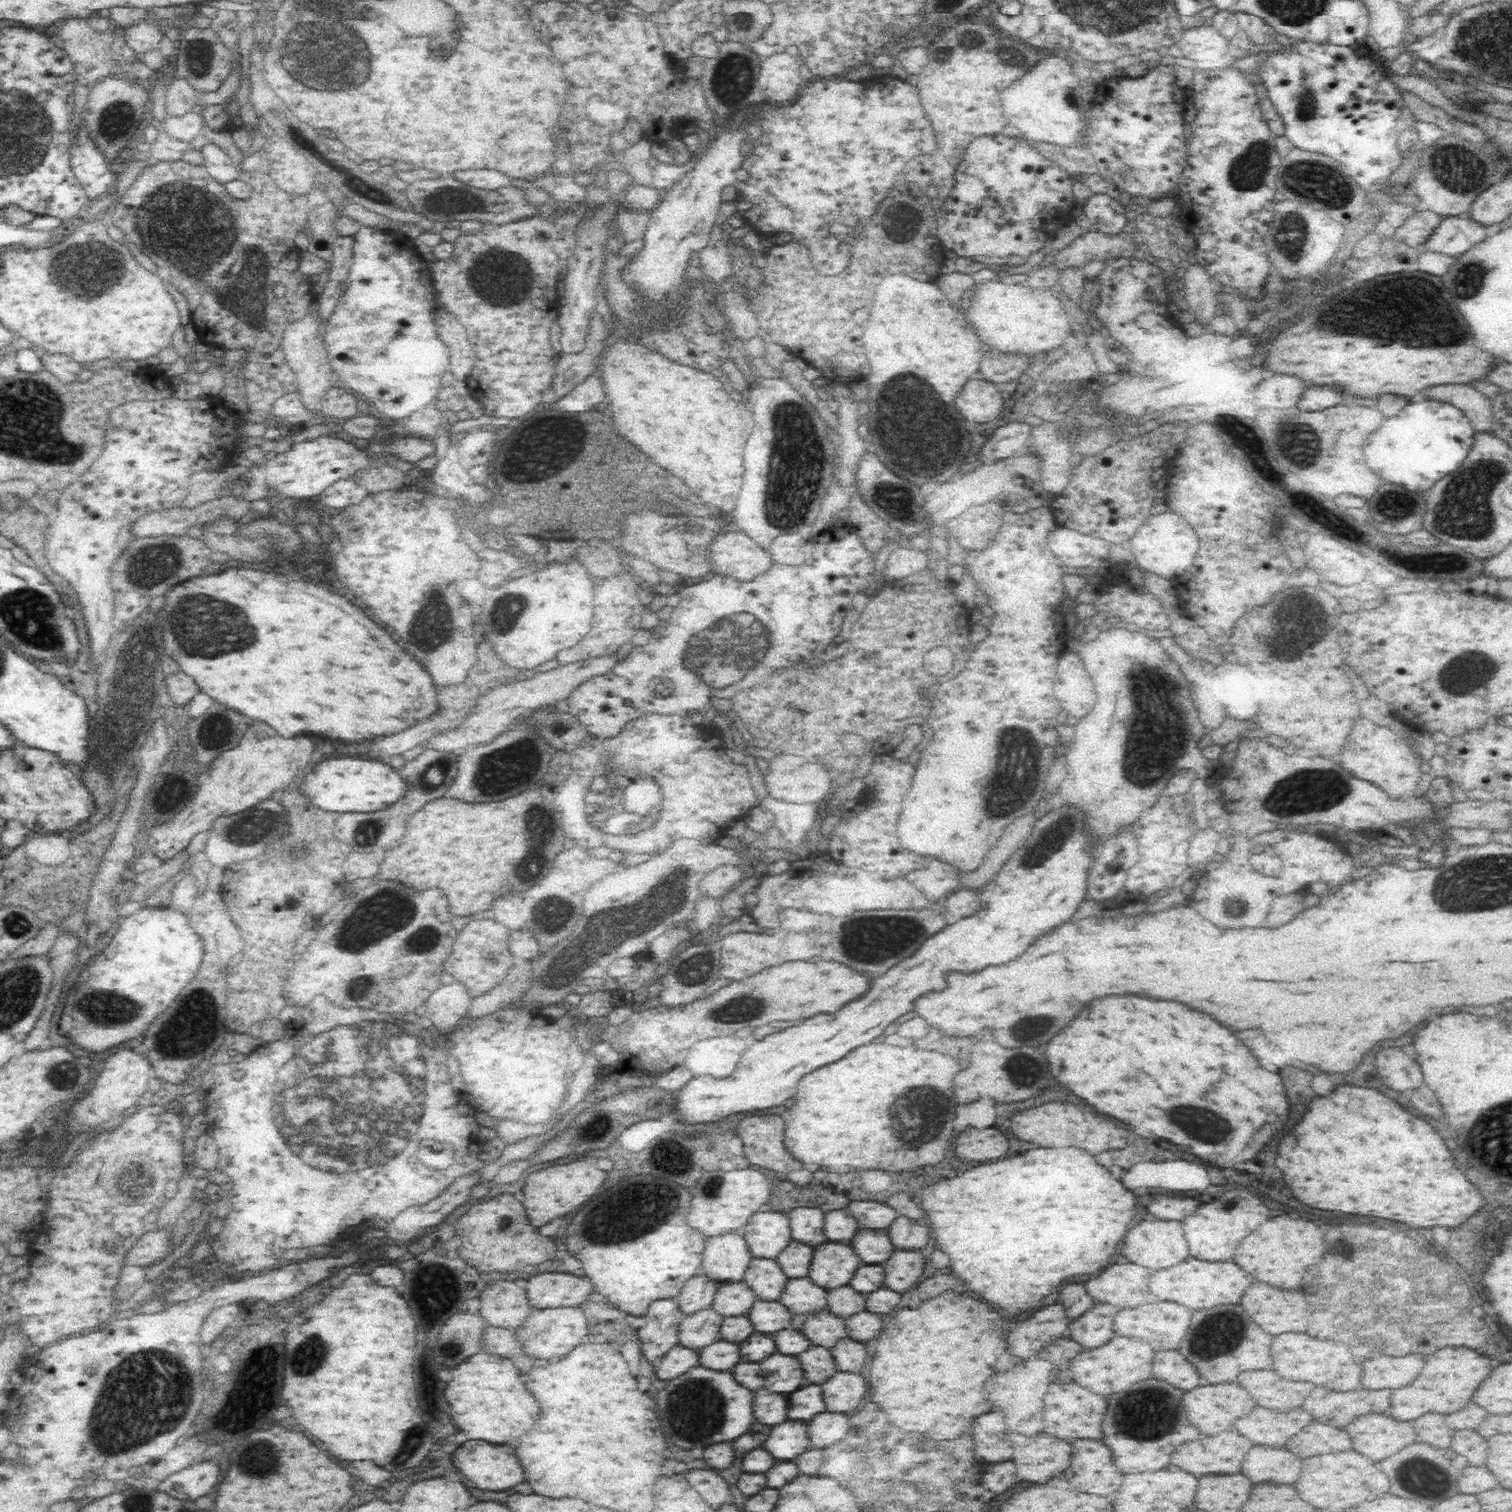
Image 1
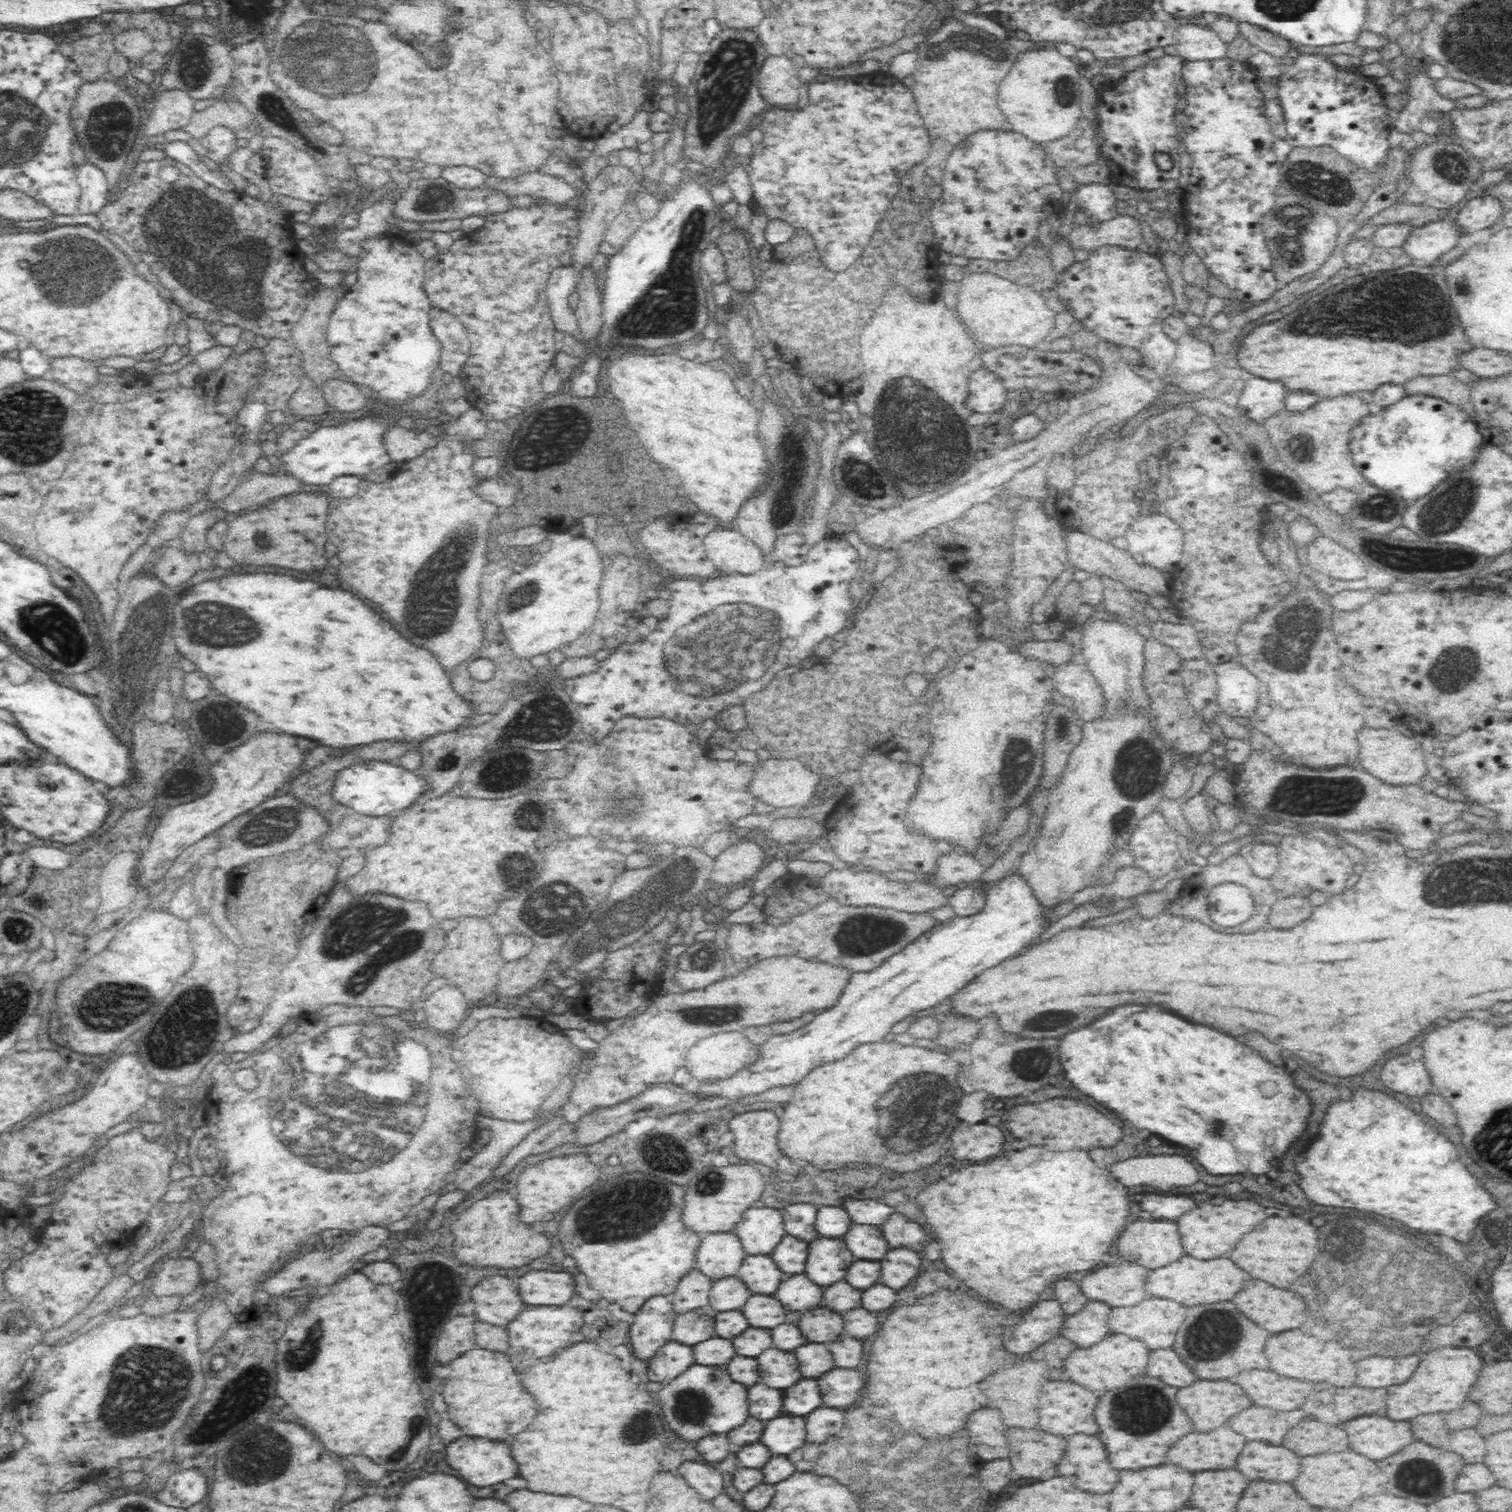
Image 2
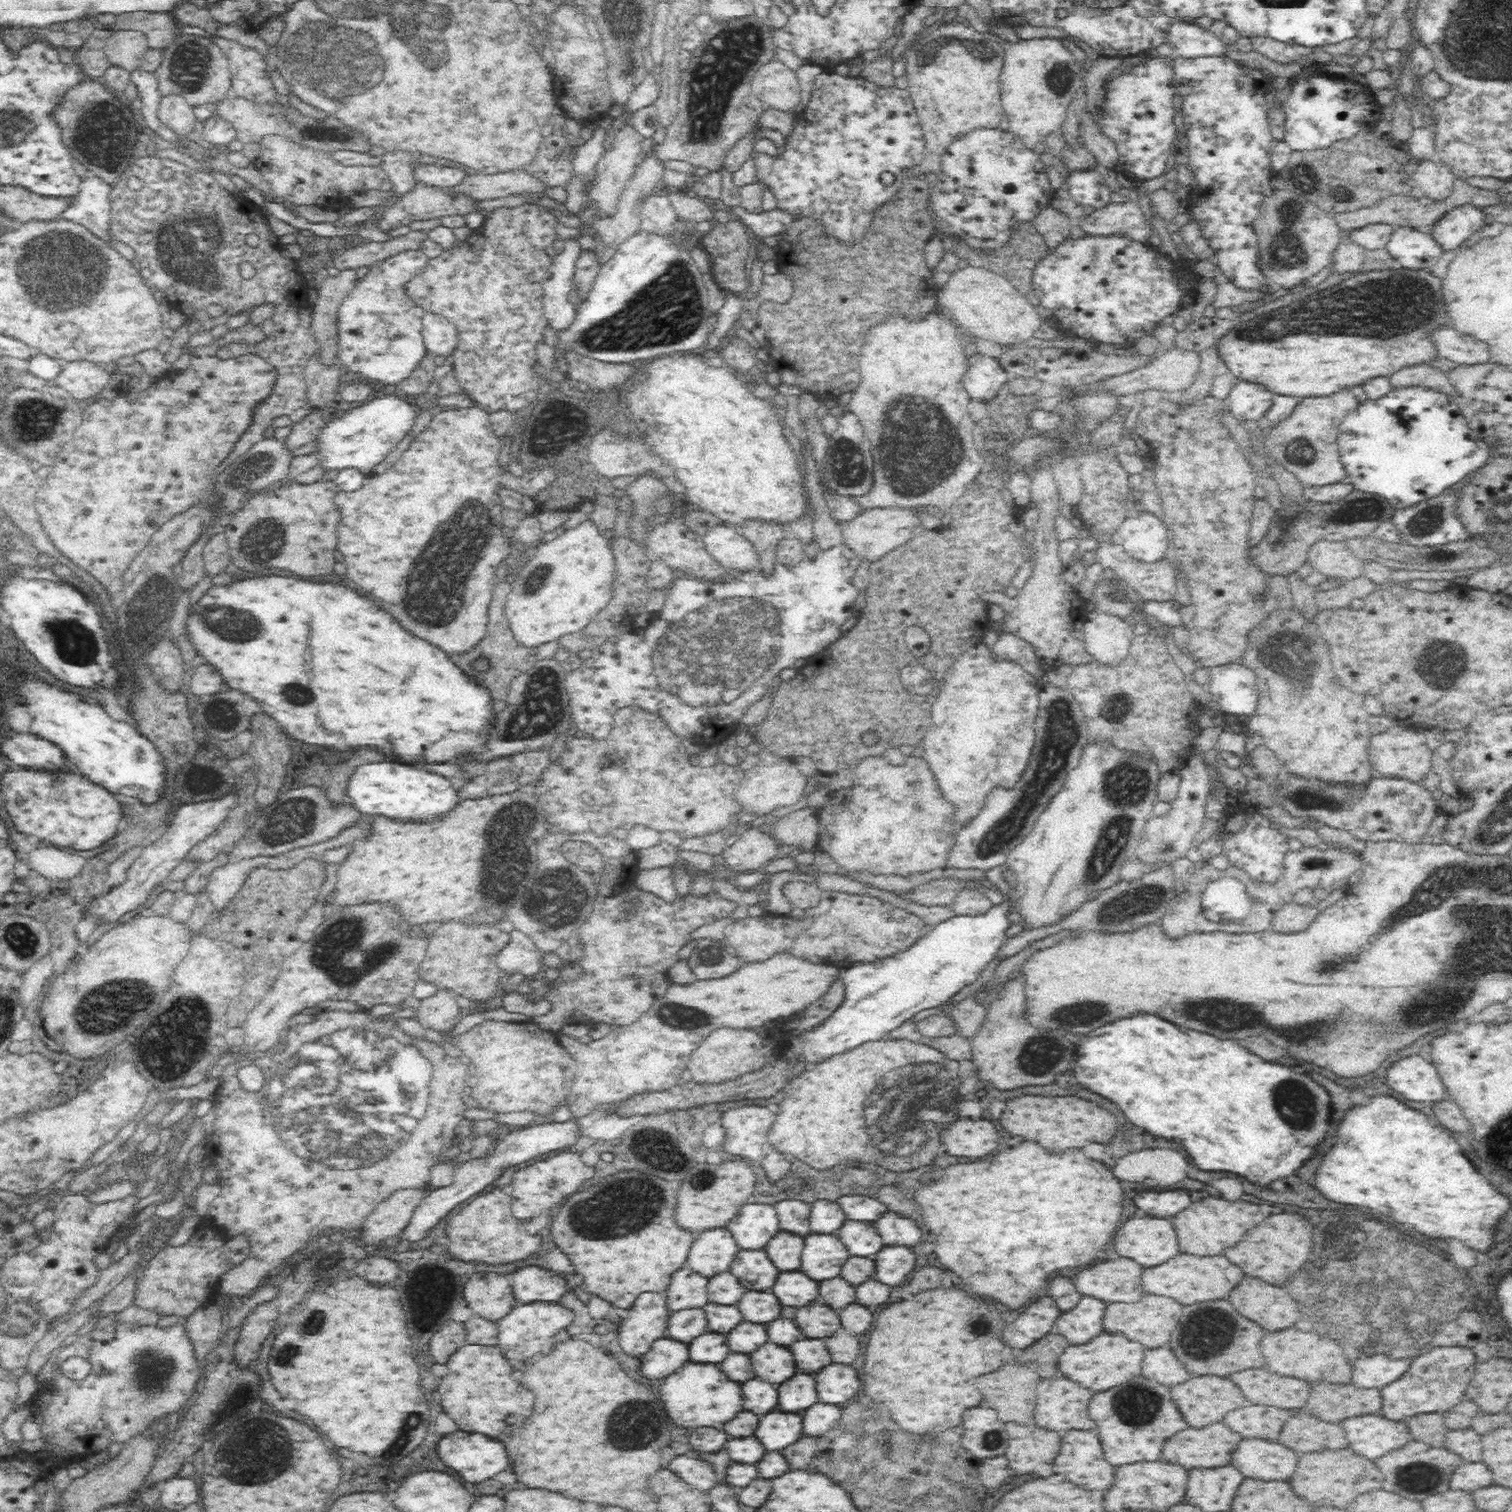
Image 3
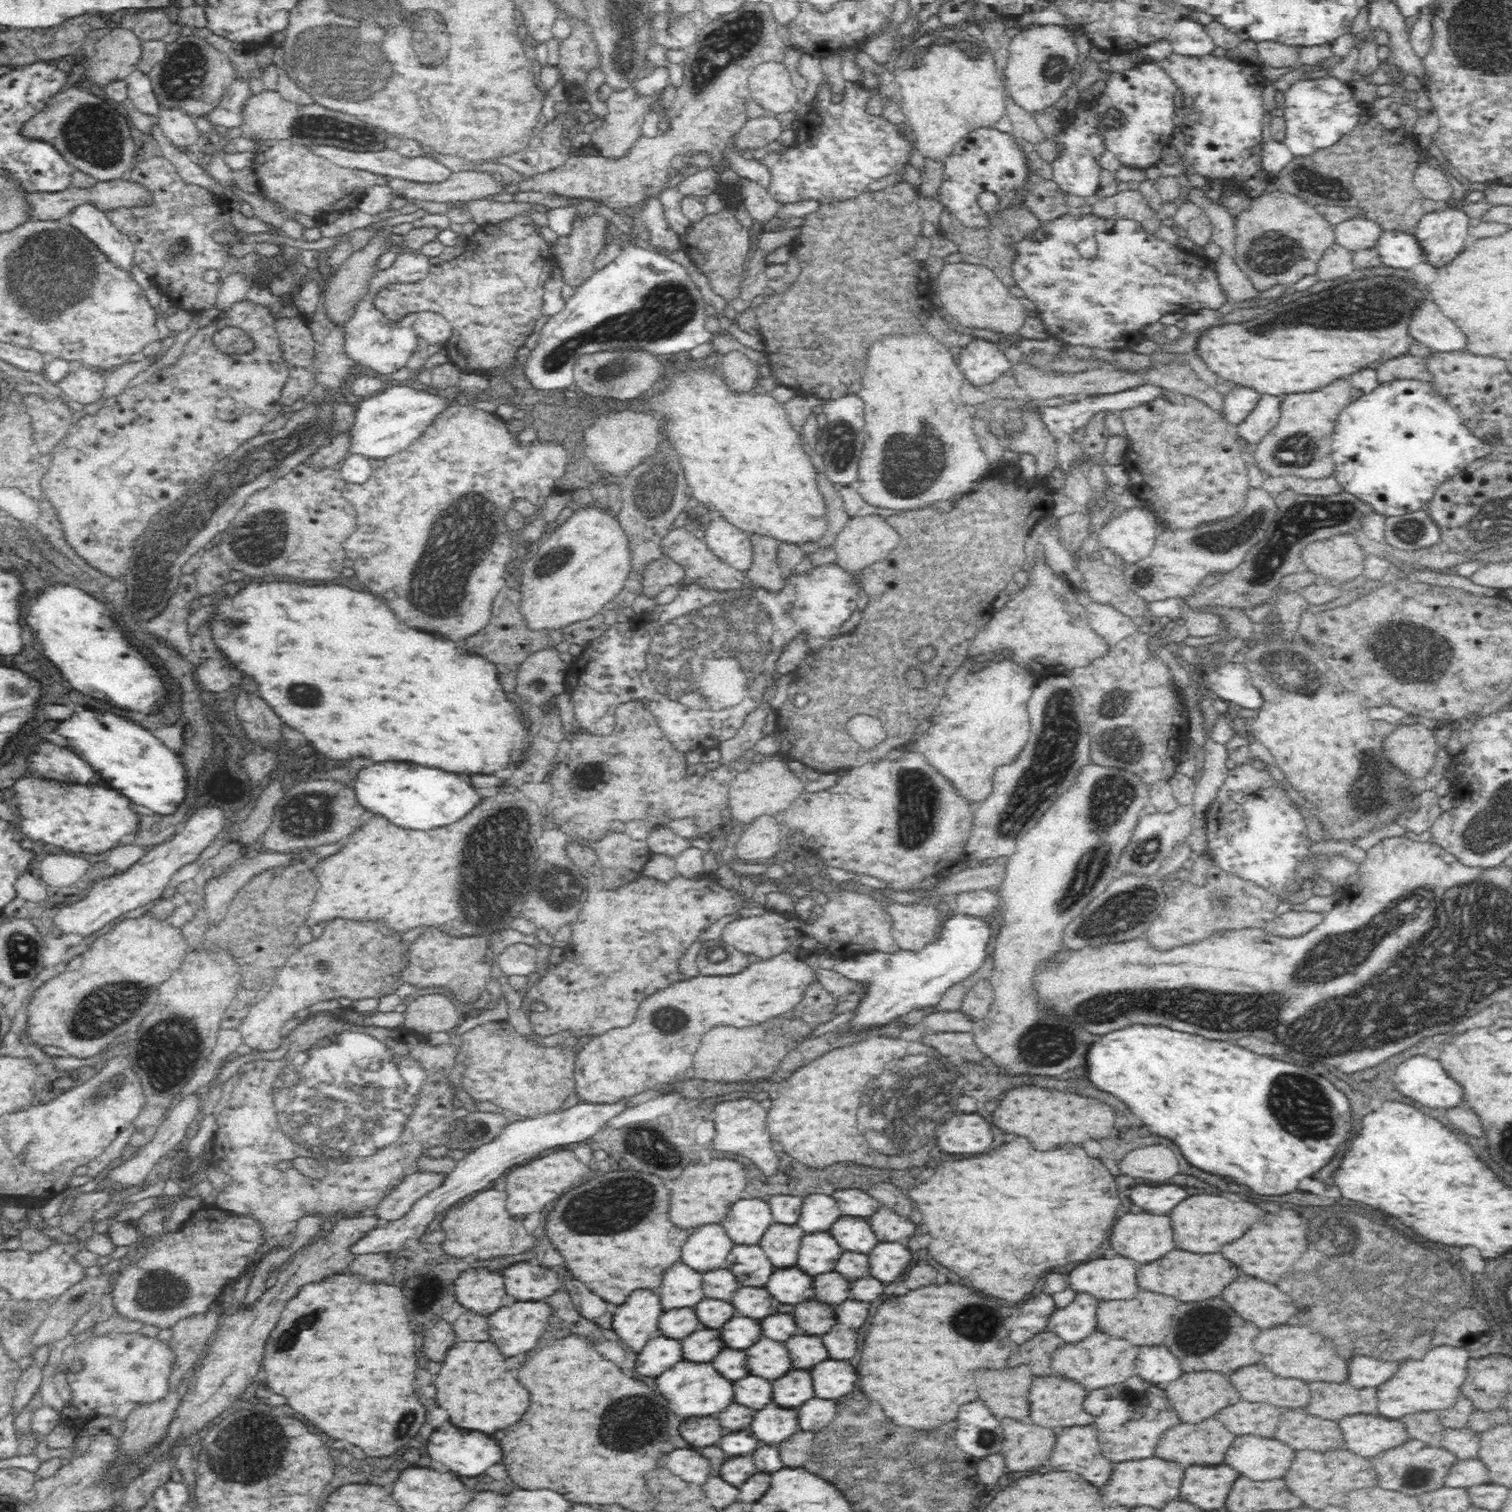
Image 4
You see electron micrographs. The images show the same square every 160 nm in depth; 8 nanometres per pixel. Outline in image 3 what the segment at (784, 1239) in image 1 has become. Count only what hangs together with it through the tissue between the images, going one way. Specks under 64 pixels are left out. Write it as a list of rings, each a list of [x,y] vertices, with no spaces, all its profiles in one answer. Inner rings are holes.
[[[763,1203],[744,1204],[726,1228],[739,1248],[746,1251],[764,1250],[774,1235],[781,1231],[776,1209]]]

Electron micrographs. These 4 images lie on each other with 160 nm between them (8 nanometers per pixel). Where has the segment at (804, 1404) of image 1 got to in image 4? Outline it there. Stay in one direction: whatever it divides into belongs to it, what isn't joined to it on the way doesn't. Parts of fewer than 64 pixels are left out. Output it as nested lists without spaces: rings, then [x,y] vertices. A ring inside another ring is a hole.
[[[804,1370],[788,1372],[784,1378],[772,1382],[773,1400],[782,1408],[797,1409],[815,1397],[814,1383],[812,1376]]]

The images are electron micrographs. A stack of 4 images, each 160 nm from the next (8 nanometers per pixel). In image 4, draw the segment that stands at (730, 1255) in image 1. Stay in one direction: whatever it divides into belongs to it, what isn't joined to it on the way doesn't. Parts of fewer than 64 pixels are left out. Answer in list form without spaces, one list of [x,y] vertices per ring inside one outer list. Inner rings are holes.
[[[720,1223],[705,1224],[690,1231],[680,1262],[701,1273],[726,1269],[726,1260],[734,1245]]]

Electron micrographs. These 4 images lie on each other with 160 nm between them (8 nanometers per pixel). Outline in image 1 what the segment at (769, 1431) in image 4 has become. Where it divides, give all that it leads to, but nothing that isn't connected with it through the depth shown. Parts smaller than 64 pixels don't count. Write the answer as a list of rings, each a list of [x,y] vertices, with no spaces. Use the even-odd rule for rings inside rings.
[[[786,1421],[773,1426],[766,1439],[766,1450],[778,1460],[794,1460],[811,1448],[805,1421]]]

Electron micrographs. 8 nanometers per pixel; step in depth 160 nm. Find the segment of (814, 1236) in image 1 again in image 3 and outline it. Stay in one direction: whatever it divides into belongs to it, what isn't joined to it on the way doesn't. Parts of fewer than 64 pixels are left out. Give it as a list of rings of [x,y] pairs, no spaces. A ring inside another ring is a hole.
[[[784,1199],[773,1204],[778,1213],[782,1231],[790,1232],[803,1239],[812,1234],[809,1218],[811,1204],[797,1199]]]

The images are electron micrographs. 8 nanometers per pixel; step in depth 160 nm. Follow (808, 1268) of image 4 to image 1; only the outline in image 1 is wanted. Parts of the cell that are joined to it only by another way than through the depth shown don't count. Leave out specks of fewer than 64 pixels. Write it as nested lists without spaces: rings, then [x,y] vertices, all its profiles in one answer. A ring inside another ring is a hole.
[[[834,1242],[822,1243],[813,1249],[812,1268],[808,1276],[814,1284],[828,1290],[850,1284],[854,1272],[862,1266],[862,1260],[858,1260],[850,1246]]]

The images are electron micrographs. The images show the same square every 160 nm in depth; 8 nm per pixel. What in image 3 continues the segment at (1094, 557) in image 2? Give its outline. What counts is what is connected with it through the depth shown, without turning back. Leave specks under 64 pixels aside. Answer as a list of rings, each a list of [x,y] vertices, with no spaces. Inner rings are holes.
[[[1117,541],[1115,543],[1107,544],[1102,543],[1097,548],[1094,549],[1095,552],[1095,562],[1099,562],[1103,568],[1110,568],[1113,569],[1115,572],[1116,577],[1123,582],[1126,586],[1129,586],[1133,591],[1139,594],[1140,598],[1146,601],[1158,601],[1158,602],[1164,602],[1164,601],[1170,601],[1174,600],[1176,596],[1176,568],[1178,568],[1178,565],[1174,566],[1172,568],[1172,564],[1167,559],[1164,560],[1158,560],[1158,562],[1144,562],[1137,560],[1127,554],[1125,552],[1123,546],[1118,543]]]

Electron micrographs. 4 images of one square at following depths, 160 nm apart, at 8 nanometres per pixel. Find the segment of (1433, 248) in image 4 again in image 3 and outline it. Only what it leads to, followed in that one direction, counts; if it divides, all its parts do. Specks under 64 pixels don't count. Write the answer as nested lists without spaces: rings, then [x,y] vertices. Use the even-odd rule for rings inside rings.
[[[1464,204],[1440,218],[1432,227],[1432,233],[1434,239],[1448,251],[1463,248],[1470,236],[1479,232],[1489,219],[1491,216],[1482,208]]]

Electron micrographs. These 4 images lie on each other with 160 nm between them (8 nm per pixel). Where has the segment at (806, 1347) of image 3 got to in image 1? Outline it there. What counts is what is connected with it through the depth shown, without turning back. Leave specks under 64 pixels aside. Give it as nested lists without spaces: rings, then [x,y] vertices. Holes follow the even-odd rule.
[[[812,1346],[810,1350],[798,1355],[801,1361],[806,1382],[821,1385],[826,1378],[832,1378],[836,1374],[836,1361],[832,1356],[831,1349],[822,1346]]]

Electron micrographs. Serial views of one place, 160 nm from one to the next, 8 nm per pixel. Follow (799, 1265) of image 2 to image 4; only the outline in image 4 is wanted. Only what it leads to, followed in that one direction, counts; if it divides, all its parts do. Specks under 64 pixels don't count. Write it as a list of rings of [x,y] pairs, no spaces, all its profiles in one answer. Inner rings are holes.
[[[772,1224],[759,1245],[777,1269],[797,1267],[798,1250],[806,1234],[798,1225]]]

